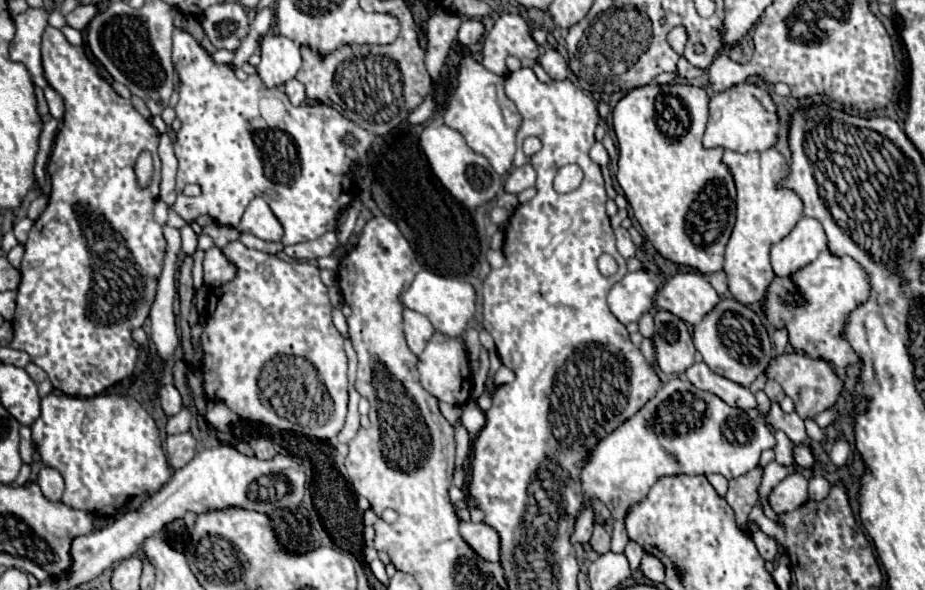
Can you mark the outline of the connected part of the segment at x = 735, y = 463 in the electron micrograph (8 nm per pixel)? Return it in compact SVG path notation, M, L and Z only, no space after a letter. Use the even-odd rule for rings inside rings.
M671 378L639 412L587 452L579 472L583 502L597 498L611 510L615 520L611 550L623 552L629 542L623 524L625 512L631 504L641 502L659 478L671 474L723 474L733 480L753 470L761 452L773 446L773 432L761 416L753 420L747 412L727 406L719 396L693 388L689 380Z

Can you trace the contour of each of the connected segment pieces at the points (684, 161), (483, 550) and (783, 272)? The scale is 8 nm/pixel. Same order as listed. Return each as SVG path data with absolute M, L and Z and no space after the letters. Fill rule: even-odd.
M647 84L645 88L631 90L623 100L619 100L619 104L613 110L613 128L619 142L617 182L625 192L633 216L641 224L647 240L655 246L655 250L663 258L675 264L697 268L701 274L713 274L723 270L723 254L727 244L725 240L727 236L731 236L733 230L733 224L729 222L733 220L731 198L735 198L733 178L725 168L725 164L721 162L723 150L721 148L705 150L701 144L705 122L709 116L707 104L709 104L709 96L701 88L687 84L665 84L665 86Z
M461 522L459 532L463 540L485 560L497 560L501 554L501 538L485 522Z
M803 216L781 242L771 246L773 272L777 276L791 276L797 268L815 260L825 248L827 238L821 224Z

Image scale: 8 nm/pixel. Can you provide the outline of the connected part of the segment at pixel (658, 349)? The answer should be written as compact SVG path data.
M655 312L655 358L657 366L669 374L685 374L695 362L695 346L685 322L671 312Z

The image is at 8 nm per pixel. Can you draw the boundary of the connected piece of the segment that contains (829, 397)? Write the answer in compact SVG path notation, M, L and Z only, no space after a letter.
M801 352L781 354L779 358L775 358L767 368L767 376L783 386L785 394L795 402L795 412L801 418L813 418L815 414L827 410L829 406L835 404L841 392L841 382L829 368L829 364L825 360L813 360Z

